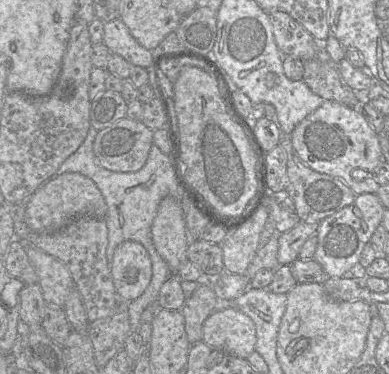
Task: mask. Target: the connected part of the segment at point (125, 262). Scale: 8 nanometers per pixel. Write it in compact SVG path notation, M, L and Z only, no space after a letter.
M132 240L120 243L113 255L111 275L122 302L140 297L152 278L152 262L146 248Z

